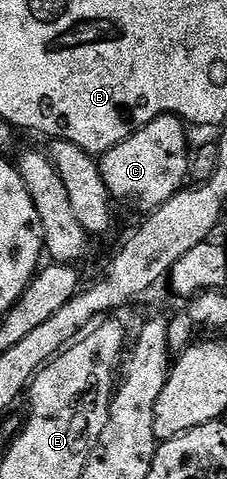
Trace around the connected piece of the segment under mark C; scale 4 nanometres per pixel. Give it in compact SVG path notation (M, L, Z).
M165 114L101 155L104 184L111 199L118 201L119 198L122 202L139 206L145 212L153 212L183 189L187 185L192 165L192 150L189 150L186 130L187 123L182 119L175 114Z

